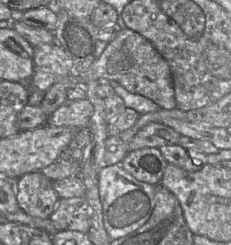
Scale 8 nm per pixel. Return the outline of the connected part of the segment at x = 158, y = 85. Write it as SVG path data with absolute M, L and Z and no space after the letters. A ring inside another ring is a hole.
M124 28L108 42L103 53L83 73L83 80L115 81L131 93L144 96L161 109L176 108L173 79L167 61L137 32Z

